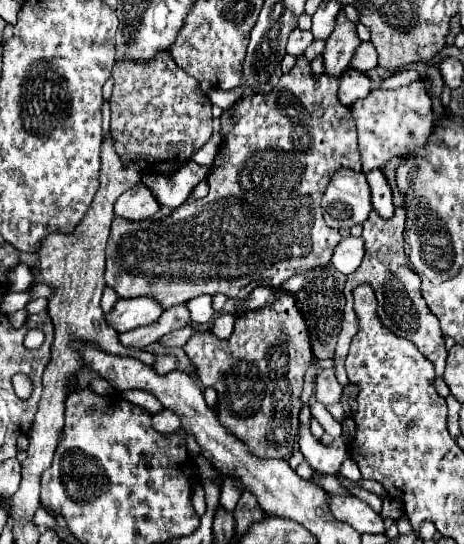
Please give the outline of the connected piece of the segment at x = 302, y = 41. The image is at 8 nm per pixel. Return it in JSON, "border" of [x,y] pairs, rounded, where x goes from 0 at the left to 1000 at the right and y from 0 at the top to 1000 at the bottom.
{"border":[[[634,53],[621,68],[621,79],[616,79],[616,97],[642,105],[655,97],[655,90],[677,75],[672,68],[672,57],[651,57],[651,53]]]}

